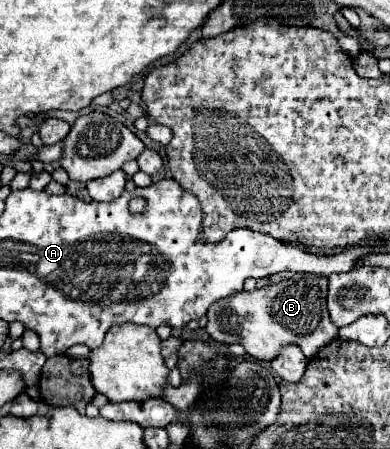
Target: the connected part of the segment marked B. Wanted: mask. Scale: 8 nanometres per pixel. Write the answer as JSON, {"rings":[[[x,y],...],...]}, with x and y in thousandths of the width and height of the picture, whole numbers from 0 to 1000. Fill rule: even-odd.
{"rings":[[[754,612],[754,626],[687,635],[646,653],[615,648],[595,666],[564,666],[533,688],[533,746],[569,764],[621,768],[636,791],[662,804],[697,804],[728,773],[759,768],[785,800],[800,800],[831,768],[867,751],[867,728],[851,724],[836,688],[841,621],[821,612]]]}

